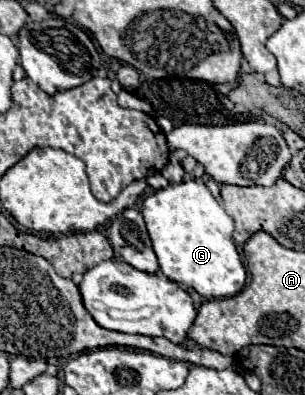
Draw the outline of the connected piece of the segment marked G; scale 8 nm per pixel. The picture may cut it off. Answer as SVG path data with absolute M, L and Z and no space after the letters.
M202 180L170 184L154 192L144 200L142 216L164 276L194 288L208 300L228 298L244 288L246 270L232 242L234 222Z

